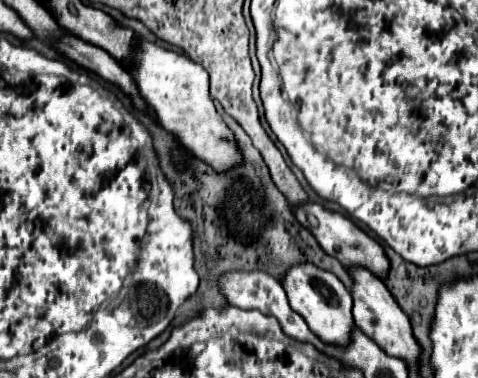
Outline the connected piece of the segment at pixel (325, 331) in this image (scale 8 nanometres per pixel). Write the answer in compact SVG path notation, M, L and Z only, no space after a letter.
M300 263L288 269L288 273L282 277L282 285L292 309L304 317L308 327L322 341L338 343L338 345L344 345L346 341L350 341L350 331L354 325L352 295L334 273L314 267L312 263Z

